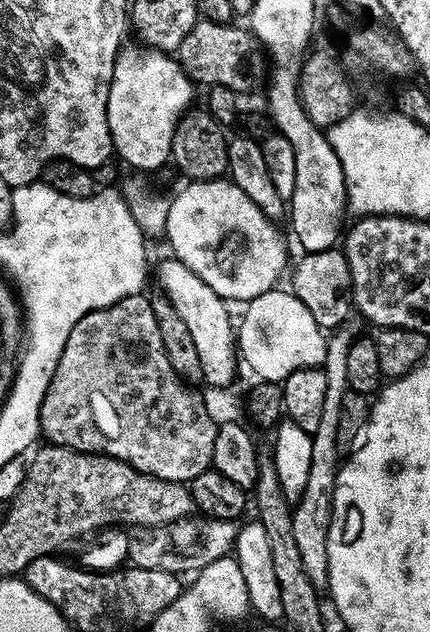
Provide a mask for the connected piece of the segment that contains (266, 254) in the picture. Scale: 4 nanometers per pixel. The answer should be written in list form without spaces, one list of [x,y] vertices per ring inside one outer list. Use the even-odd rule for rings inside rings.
[[[229,178],[191,180],[184,186],[186,187],[176,197],[174,195],[168,204],[167,229],[164,235],[173,249],[173,256],[206,282],[221,299],[230,303],[247,303],[275,288],[288,259],[286,243],[276,229],[277,224],[268,219],[254,201]]]

